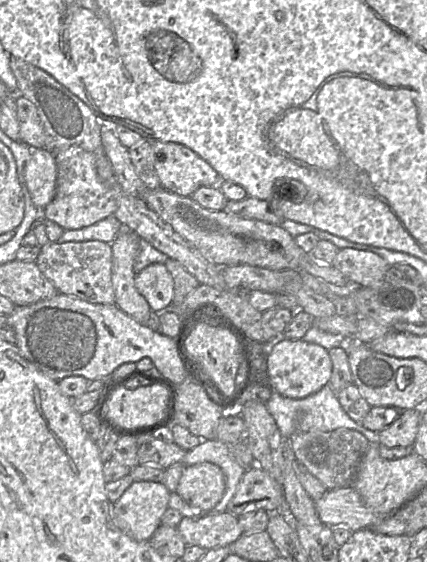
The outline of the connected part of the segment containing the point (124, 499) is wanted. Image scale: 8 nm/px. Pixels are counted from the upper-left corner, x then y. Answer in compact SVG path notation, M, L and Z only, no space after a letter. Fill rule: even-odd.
M133 481L114 502L114 520L135 541L148 541L169 507L170 491L161 482Z

